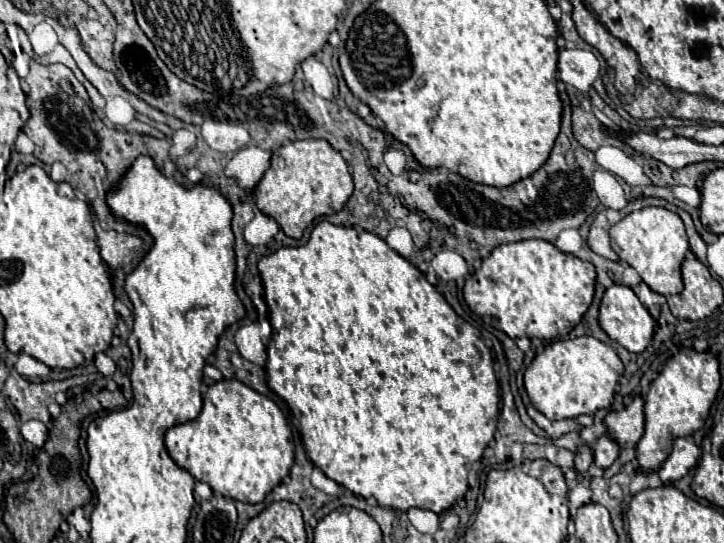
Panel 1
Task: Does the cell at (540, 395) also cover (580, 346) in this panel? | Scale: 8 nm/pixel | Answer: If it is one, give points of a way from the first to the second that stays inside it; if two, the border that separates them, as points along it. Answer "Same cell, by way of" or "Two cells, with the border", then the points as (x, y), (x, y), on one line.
Same cell, by way of (556, 395)

